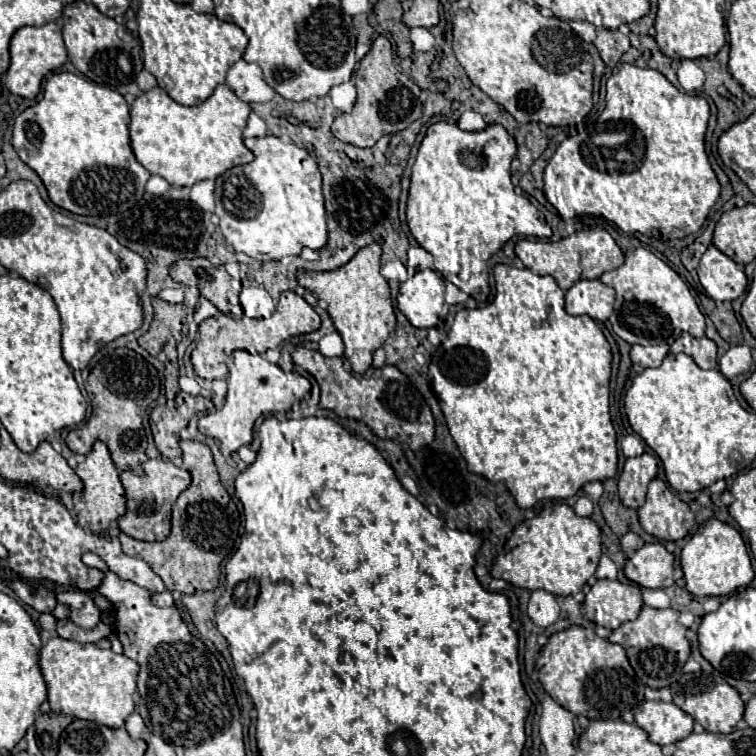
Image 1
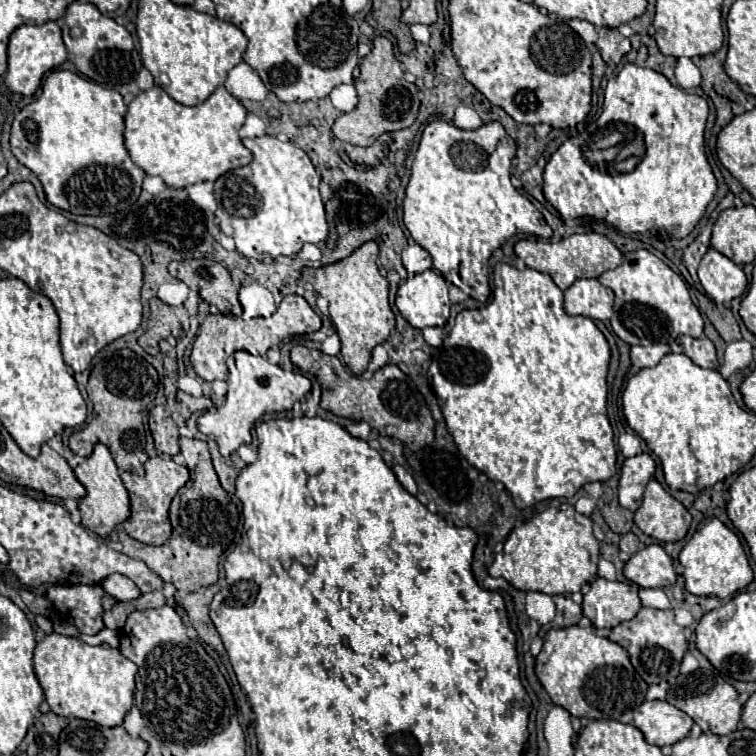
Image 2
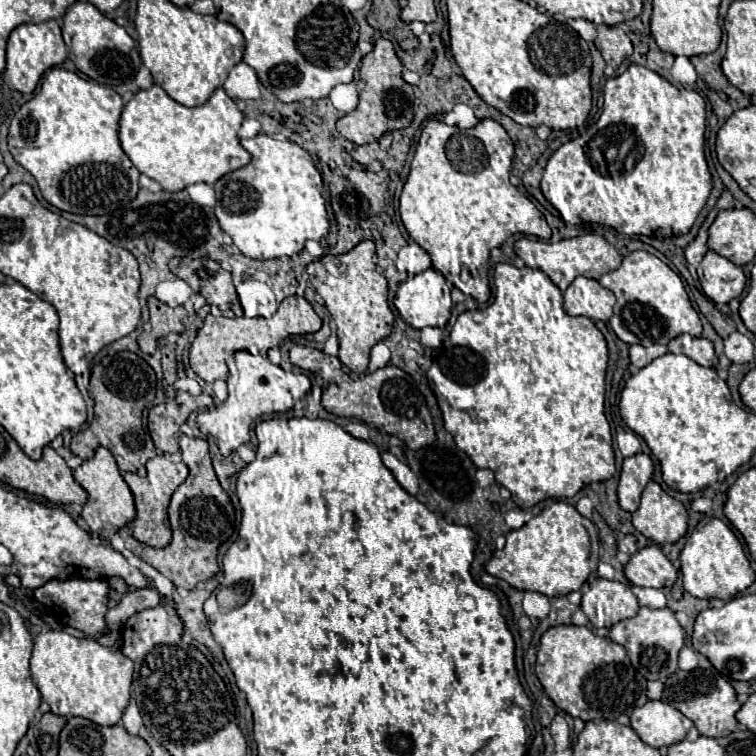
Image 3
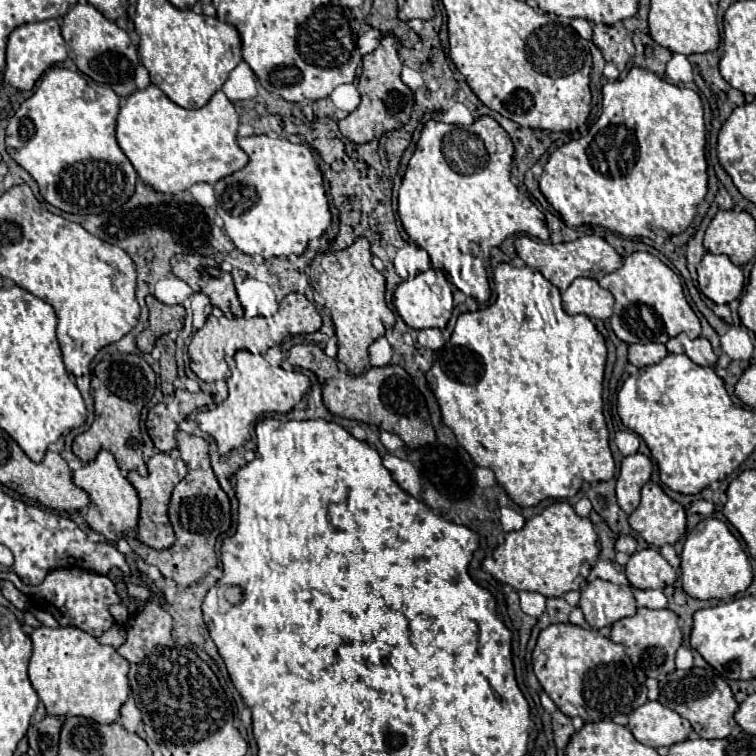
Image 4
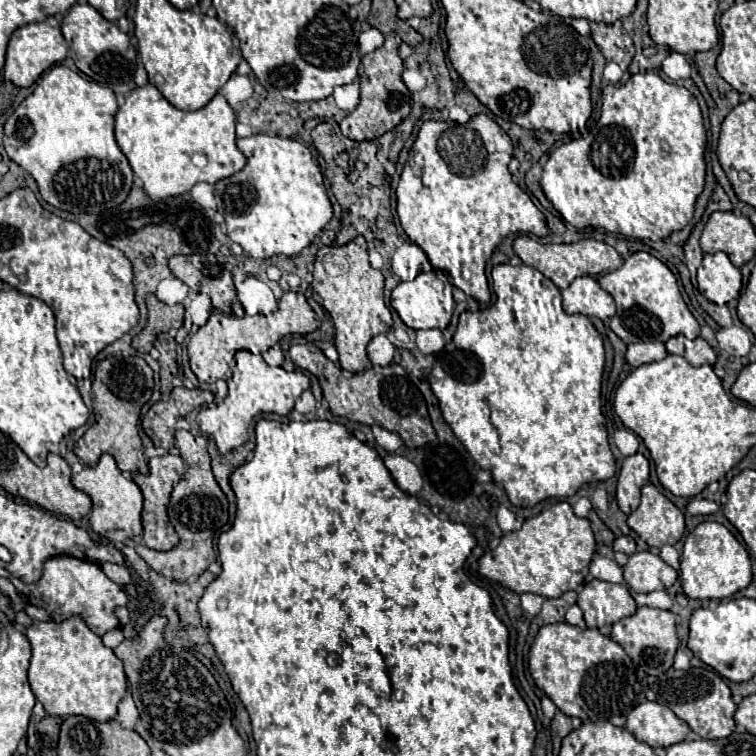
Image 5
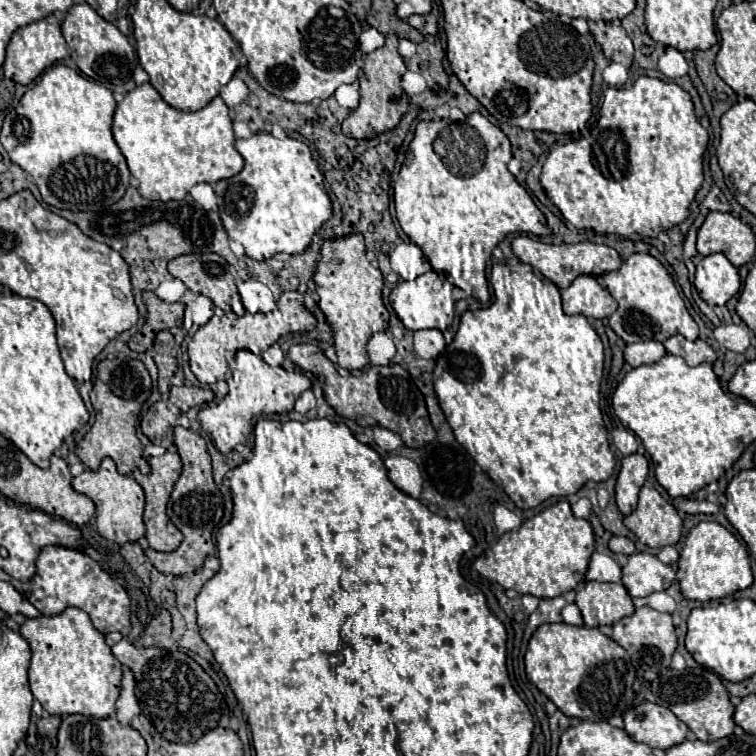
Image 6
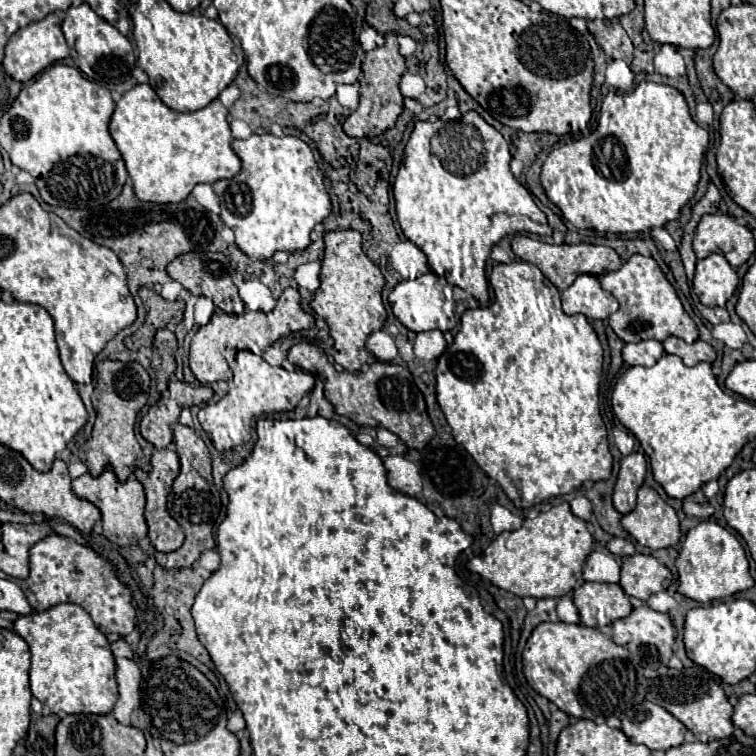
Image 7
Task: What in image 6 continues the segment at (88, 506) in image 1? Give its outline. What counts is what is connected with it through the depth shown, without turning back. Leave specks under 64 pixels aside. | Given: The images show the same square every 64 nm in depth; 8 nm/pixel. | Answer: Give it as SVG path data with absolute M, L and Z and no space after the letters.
M104 458L98 470L84 470L72 480L72 488L80 494L86 494L94 506L96 506L96 516L94 524L100 532L110 542L116 544L126 544L126 542L136 542L138 538L144 536L144 522L142 522L142 512L144 512L144 492L140 484L128 474L120 474L116 470L116 464L112 458Z

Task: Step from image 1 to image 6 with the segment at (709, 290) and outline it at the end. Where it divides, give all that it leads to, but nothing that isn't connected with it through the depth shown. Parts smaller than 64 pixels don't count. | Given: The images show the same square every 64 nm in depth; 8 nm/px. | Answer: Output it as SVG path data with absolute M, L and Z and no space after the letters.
M710 254L698 264L694 286L706 304L724 306L740 290L738 268L724 254Z

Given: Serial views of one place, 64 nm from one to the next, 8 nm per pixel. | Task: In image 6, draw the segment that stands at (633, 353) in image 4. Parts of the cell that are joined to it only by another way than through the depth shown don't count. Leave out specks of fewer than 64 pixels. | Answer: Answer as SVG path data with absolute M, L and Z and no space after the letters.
M648 340L648 342L636 342L636 344L628 344L624 350L624 360L630 366L642 366L642 364L654 364L658 362L662 356L666 354L666 348L656 342L656 340Z

